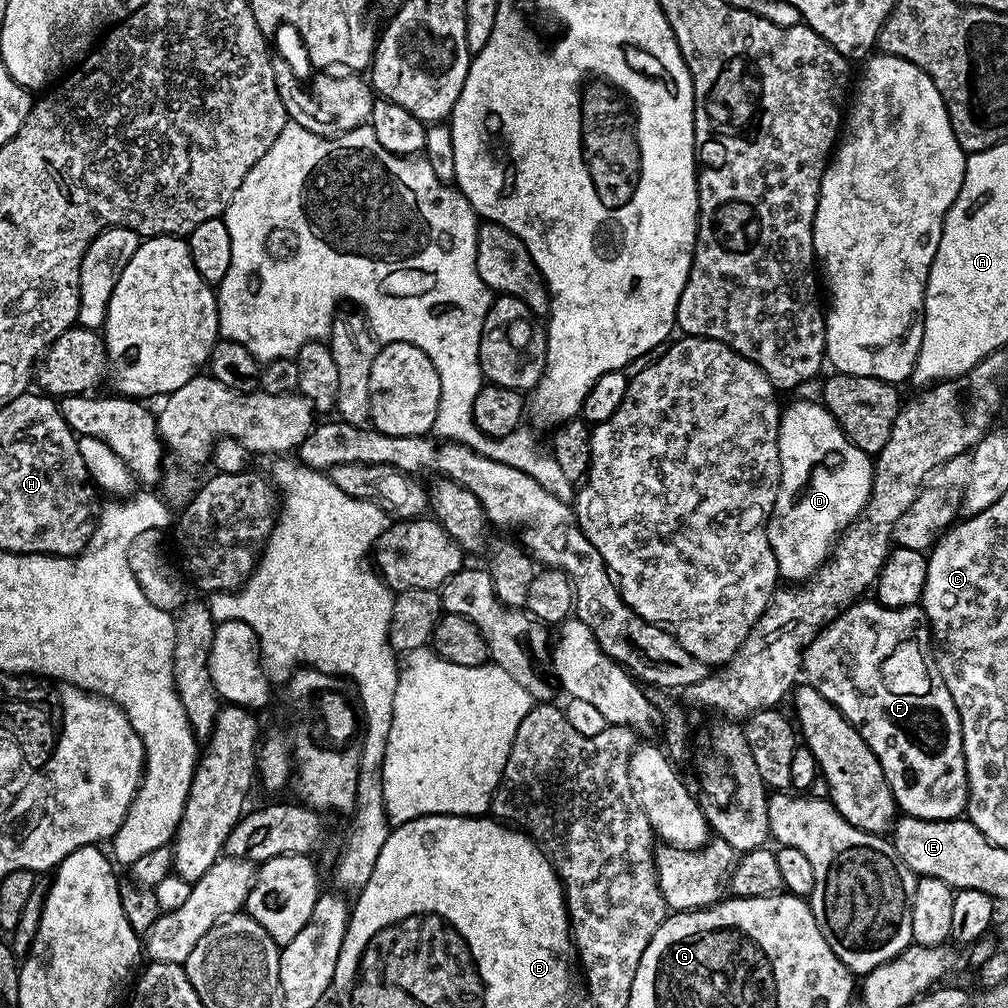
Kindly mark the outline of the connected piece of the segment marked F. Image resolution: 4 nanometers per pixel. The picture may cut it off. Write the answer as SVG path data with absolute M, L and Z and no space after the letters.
M875 598L856 600L808 647L802 672L807 683L830 701L874 750L901 813L923 820L954 820L967 809L968 775L960 715L950 690L946 690L938 644L923 607L887 608Z

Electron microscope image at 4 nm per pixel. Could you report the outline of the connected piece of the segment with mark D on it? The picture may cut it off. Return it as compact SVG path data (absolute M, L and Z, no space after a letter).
M800 400L797 404L792 404L783 409L780 417L780 441L778 442L780 451L780 496L776 500L775 511L780 512L780 537L775 537L776 557L778 558L778 570L780 571L780 580L784 582L807 582L816 575L816 571L822 567L829 559L834 545L841 539L842 533L856 524L858 517L867 509L868 499L872 494L872 466L873 457L856 446L844 427L836 420L836 416L823 403L815 404L812 400Z

